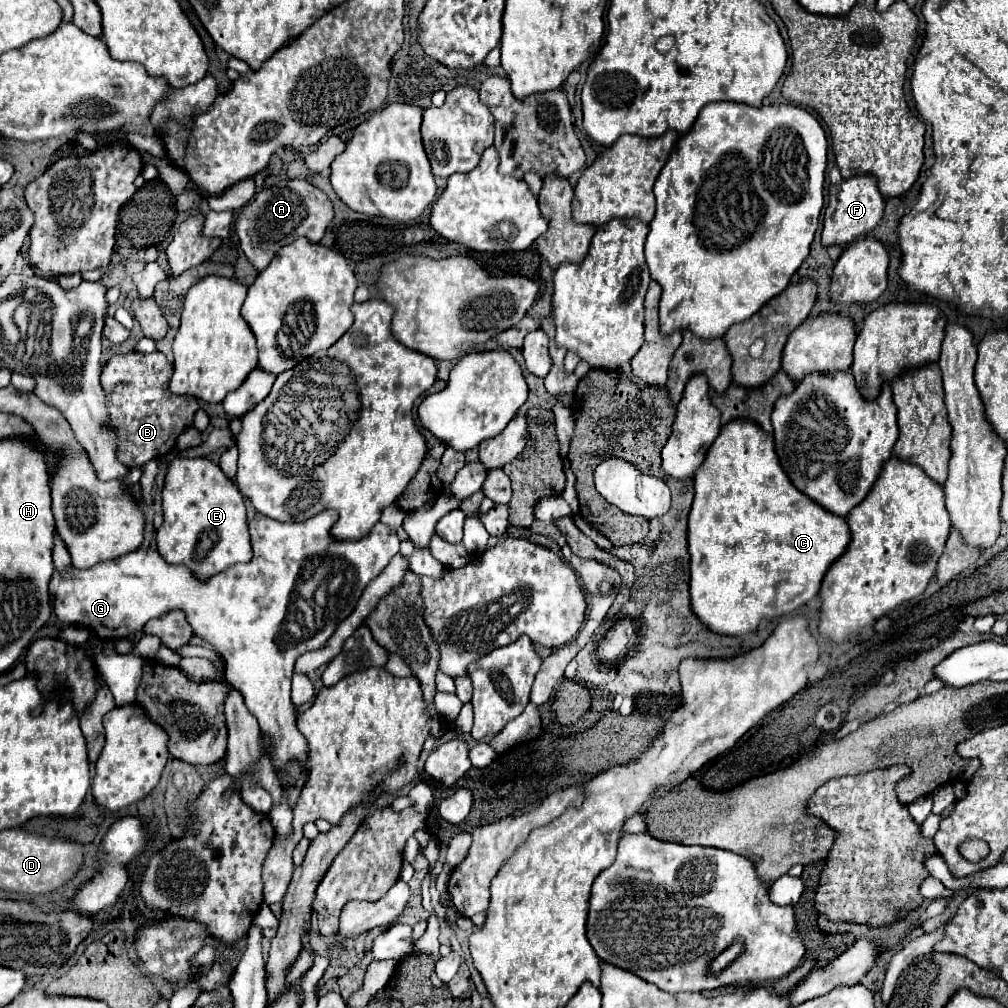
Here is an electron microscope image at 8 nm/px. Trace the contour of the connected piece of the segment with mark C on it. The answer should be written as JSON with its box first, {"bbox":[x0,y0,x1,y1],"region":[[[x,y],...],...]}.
{"bbox":[688,419,850,635],"region":[[[736,419],[736,421],[728,421],[722,429],[718,439],[712,443],[712,447],[706,453],[706,459],[702,461],[702,465],[696,469],[694,475],[694,503],[692,503],[692,511],[690,511],[690,519],[688,519],[688,545],[690,545],[690,595],[692,595],[692,605],[694,605],[694,613],[698,613],[700,621],[706,623],[706,627],[710,631],[716,633],[724,633],[724,635],[746,635],[748,631],[754,631],[760,623],[760,619],[768,617],[780,617],[780,615],[788,615],[794,609],[798,609],[800,605],[804,605],[808,599],[816,597],[822,585],[822,579],[828,571],[828,567],[846,551],[848,543],[850,543],[850,527],[846,517],[834,515],[830,511],[826,511],[822,505],[814,503],[810,497],[804,497],[802,491],[798,491],[790,477],[786,475],[786,471],[780,465],[780,459],[774,451],[774,437],[772,433],[766,433],[760,425],[756,425],[754,421],[746,421],[746,419]]]}

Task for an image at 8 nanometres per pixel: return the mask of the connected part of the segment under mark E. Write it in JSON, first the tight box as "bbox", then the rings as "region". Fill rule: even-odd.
{"bbox":[156,453,252,579],"region":[[[170,453],[164,457],[164,461],[168,467],[166,483],[164,483],[164,491],[162,491],[164,523],[156,531],[158,553],[164,557],[164,561],[186,565],[200,579],[208,579],[234,563],[248,563],[252,559],[252,547],[250,547],[244,497],[238,491],[238,487],[210,459],[204,459],[204,457],[186,459],[186,457],[178,457],[176,453]]]}

